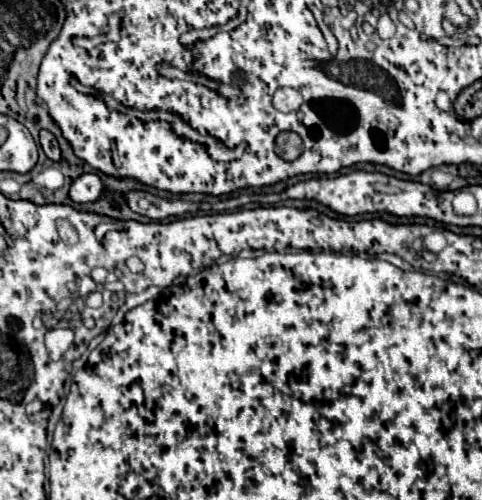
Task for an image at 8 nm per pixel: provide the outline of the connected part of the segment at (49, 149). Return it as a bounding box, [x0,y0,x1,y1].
[40,130,62,160]

